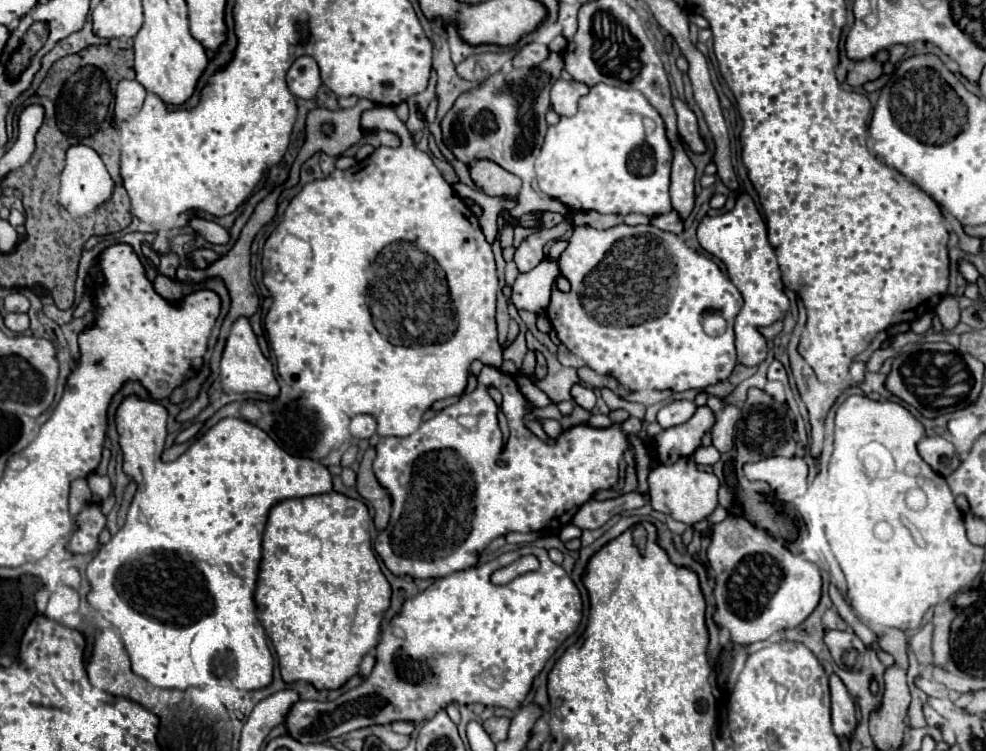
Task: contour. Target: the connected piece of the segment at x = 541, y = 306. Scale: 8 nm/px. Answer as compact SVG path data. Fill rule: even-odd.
M544 259L538 267L528 273L520 273L512 287L512 303L516 309L526 309L530 313L544 313L550 303L552 285L558 285L560 291L570 291L570 283L560 275L558 263Z

